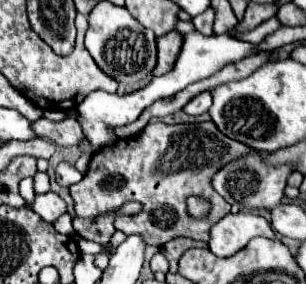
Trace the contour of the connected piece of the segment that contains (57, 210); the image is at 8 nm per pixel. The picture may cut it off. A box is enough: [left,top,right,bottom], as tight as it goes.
[33,192,67,222]

